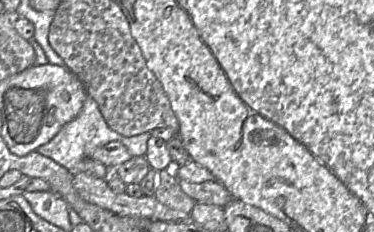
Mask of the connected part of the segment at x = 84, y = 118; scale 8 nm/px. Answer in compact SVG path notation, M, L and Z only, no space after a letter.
M87 96L80 113L72 121L65 124L53 139L40 146L36 151L68 170L79 170L85 158L91 158L96 149L112 141L122 143L133 157L145 156L150 137L150 132L126 137L113 131L106 123L97 102L92 97Z

